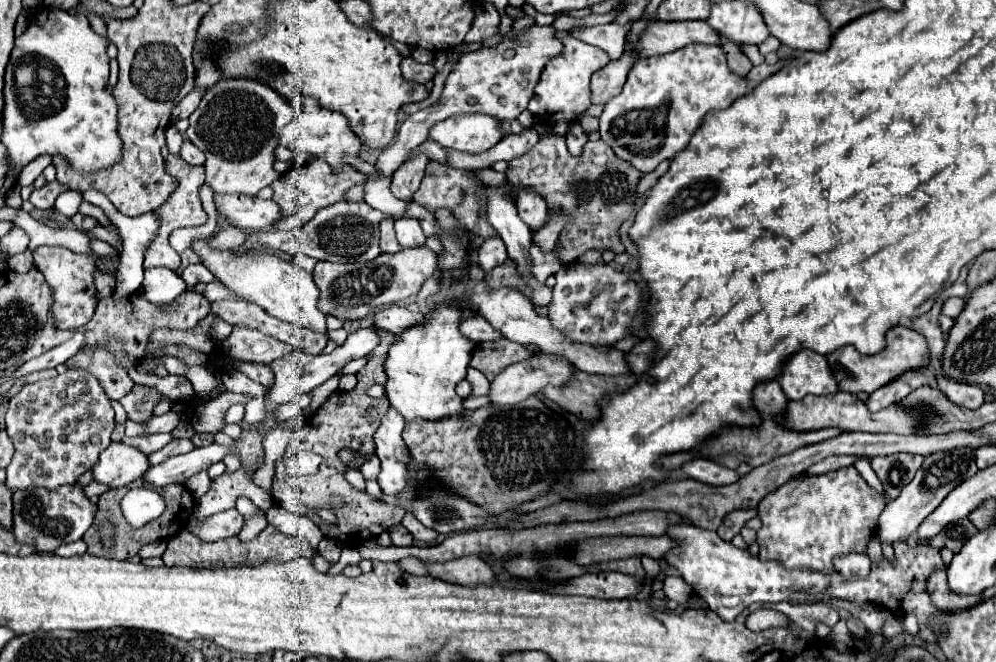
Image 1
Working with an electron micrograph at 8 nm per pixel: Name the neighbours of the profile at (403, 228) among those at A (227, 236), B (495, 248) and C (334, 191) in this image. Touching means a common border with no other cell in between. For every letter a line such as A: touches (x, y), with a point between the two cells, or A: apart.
A: apart
B: apart
C: apart

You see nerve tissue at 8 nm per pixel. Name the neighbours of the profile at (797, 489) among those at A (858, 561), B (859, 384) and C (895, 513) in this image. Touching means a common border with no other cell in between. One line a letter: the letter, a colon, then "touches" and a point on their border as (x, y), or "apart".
A: touches (843, 554)
B: apart
C: touches (879, 516)

